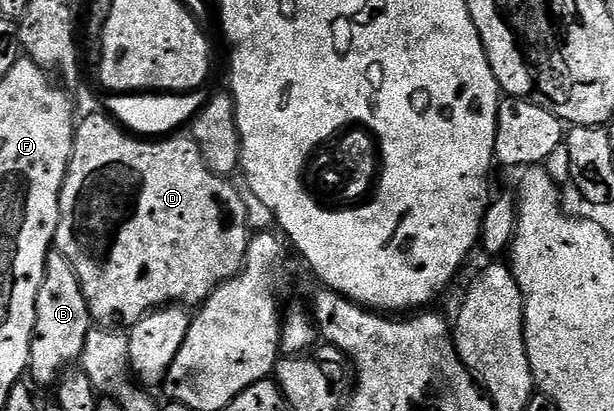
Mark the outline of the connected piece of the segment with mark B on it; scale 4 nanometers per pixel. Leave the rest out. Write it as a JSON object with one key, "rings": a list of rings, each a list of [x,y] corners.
{"rings":[[[55,248],[48,251],[46,268],[44,269],[44,283],[38,292],[36,301],[36,327],[32,333],[32,347],[30,348],[30,378],[37,387],[59,383],[65,370],[69,369],[79,359],[86,344],[88,331],[93,329],[92,314],[88,311],[86,296],[82,296],[82,288],[70,260],[62,256],[62,252]]]}

